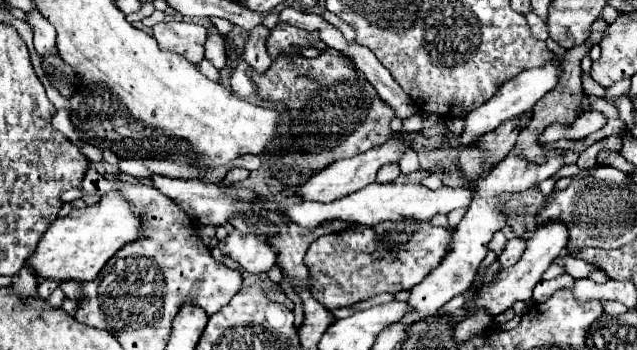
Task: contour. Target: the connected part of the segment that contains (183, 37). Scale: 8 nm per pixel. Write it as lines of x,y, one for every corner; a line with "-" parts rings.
163,21
153,27
153,37
163,51
173,51
193,65
199,65
203,61
203,43
207,37
207,29
203,25

